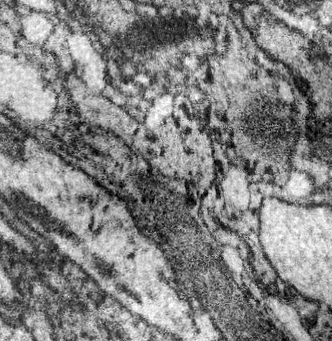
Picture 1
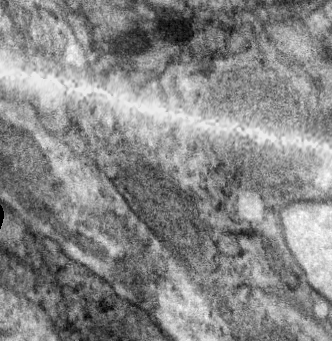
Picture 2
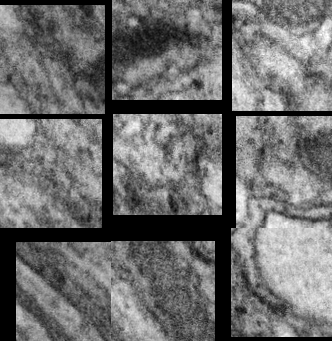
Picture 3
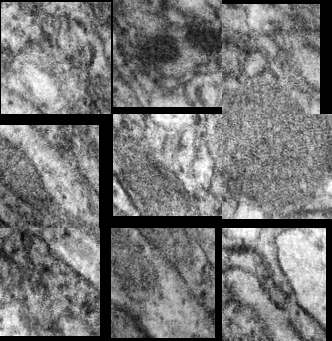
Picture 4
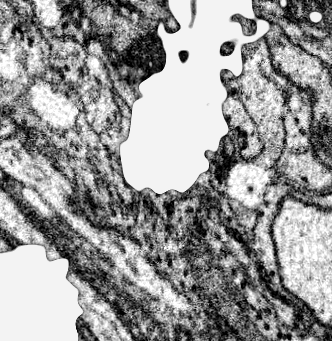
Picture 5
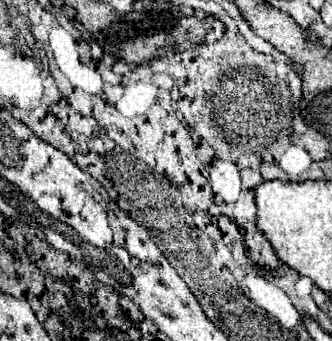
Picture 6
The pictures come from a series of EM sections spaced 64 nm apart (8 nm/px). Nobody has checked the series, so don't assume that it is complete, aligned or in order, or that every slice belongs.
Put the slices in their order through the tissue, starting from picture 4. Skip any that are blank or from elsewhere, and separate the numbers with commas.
4, 2, 6, 1, 3, 5

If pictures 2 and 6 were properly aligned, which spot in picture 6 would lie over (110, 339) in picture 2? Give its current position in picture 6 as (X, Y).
(94, 326)

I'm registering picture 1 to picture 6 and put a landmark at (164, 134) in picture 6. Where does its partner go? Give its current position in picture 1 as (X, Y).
(184, 144)

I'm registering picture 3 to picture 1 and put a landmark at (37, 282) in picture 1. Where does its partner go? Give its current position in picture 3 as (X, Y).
(48, 310)

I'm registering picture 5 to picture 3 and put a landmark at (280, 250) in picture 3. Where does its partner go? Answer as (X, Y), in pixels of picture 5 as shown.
(304, 247)

